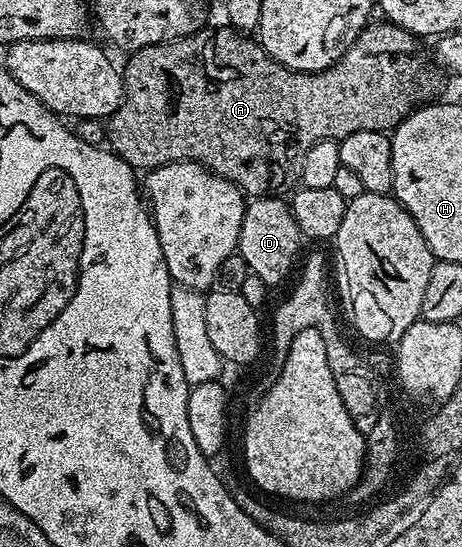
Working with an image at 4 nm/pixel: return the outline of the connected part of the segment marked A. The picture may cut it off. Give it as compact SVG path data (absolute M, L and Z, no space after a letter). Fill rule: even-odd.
M372 21L362 30L354 44L343 53L341 60L334 62L329 68L318 70L312 74L285 68L277 60L270 58L254 37L248 36L227 24L223 24L220 30L203 28L194 34L190 34L187 38L175 38L172 42L162 42L156 46L146 46L136 50L128 57L131 59L128 60L127 67L124 65L121 70L123 75L123 102L106 123L106 141L112 151L123 152L123 149L127 149L128 152L126 151L126 153L129 155L132 167L139 172L150 172L155 167L164 166L170 162L195 162L197 165L213 171L217 176L229 180L234 186L238 186L244 195L251 198L269 198L282 195L284 193L282 190L288 189L287 191L290 191L300 181L306 153L319 141L339 140L345 136L353 136L353 132L361 132L362 130L394 131L400 122L405 121L411 115L412 110L418 110L420 106L430 103L436 97L434 94L439 90L440 71L433 65L428 51L427 54L423 51L423 46L419 43L422 41L405 28L396 26L394 22L378 21ZM299 82L312 82L315 86L321 85L322 82L328 82L331 86L319 86L316 90L307 86L304 90L298 90Z

